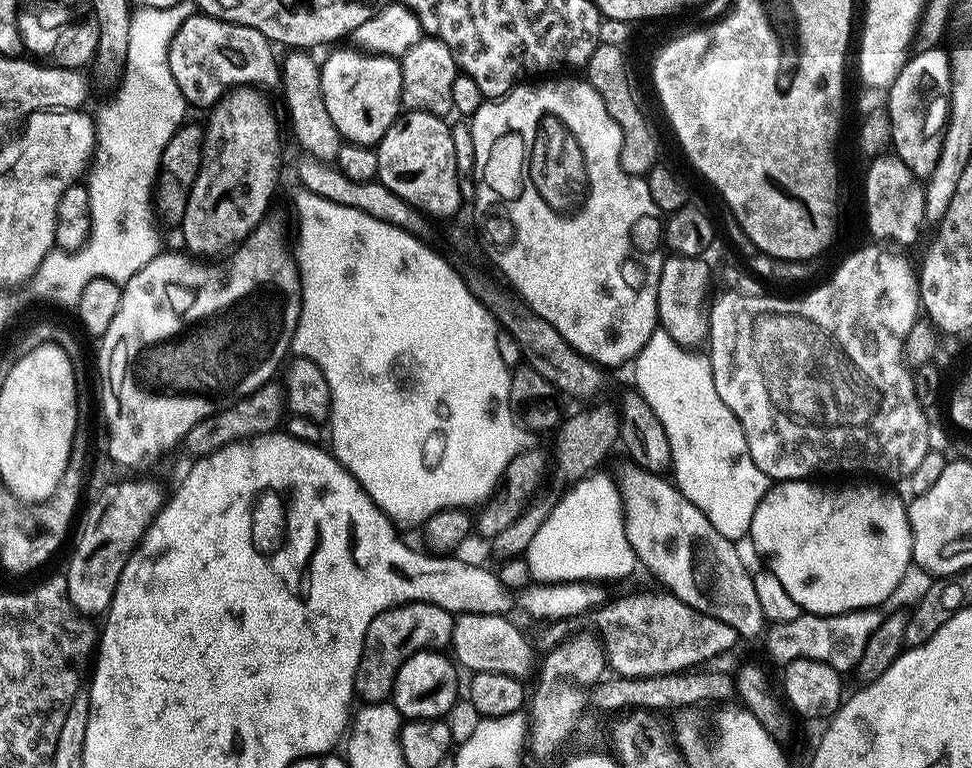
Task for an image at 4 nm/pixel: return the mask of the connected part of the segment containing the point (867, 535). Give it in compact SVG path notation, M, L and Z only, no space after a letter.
M811 479L807 480L782 480L773 483L768 493L758 502L758 510L754 510L752 525L748 536L752 544L764 555L767 571L782 582L782 587L790 593L790 598L798 602L798 606L805 613L814 616L837 616L843 612L857 612L859 608L875 608L883 605L883 600L888 600L896 592L896 587L904 580L908 568L913 567L912 563L912 531L908 521L908 510L905 501L899 500L892 492L883 492L880 488L871 488L868 484L856 484L853 488L823 488L820 484L812 484Z

